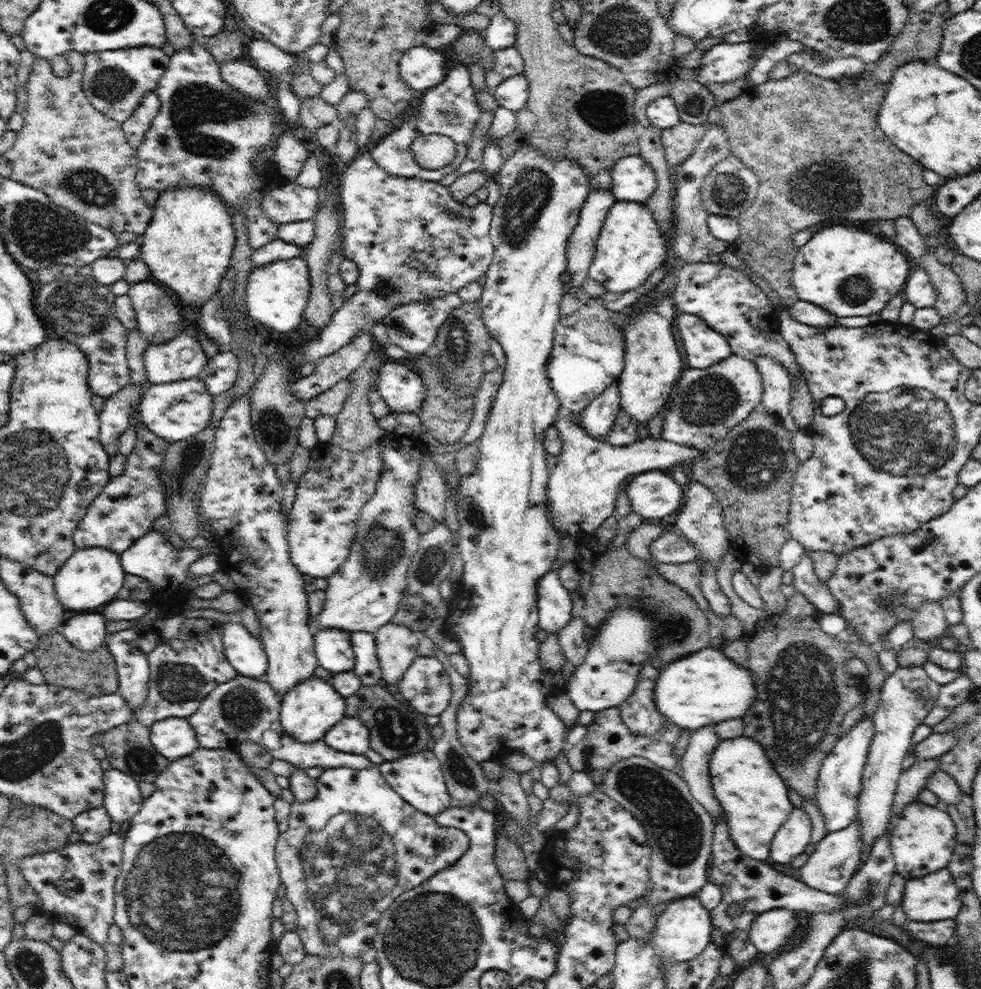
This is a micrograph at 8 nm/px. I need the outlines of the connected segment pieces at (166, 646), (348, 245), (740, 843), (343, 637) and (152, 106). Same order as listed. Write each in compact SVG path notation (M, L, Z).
M187 618L182 622L181 631L173 639L166 640L158 636L160 640L156 648L149 654L149 691L143 707L138 709L134 717L144 726L152 726L156 721L165 718L188 718L194 714L200 703L210 694L217 686L236 678L239 674L236 669L228 662L223 649L223 634L220 628L221 622L203 618Z
M365 150L348 163L348 168L340 172L342 185L338 186L339 209L342 212L342 253L348 260L354 261L359 268L359 277L355 282L357 291L352 298L339 306L328 326L314 336L304 348L294 350L289 362L297 372L306 362L316 362L346 347L354 336L368 332L371 334L377 322L398 306L408 306L422 302L428 297L439 297L446 293L457 293L470 282L477 281L486 274L493 259L494 245L489 230L493 215L493 206L486 202L468 207L463 201L456 200L439 182L428 182L419 178L402 178L384 172Z
M744 736L720 739L719 742L710 760L710 780L714 796L724 808L734 845L742 855L768 861L774 835L794 808L788 800L788 788L776 774L759 742Z
M322 628L314 635L314 648L320 666L332 673L348 672L355 667L350 632Z
M151 90L142 100L140 106L126 122L121 123L128 144L138 150L145 139L154 117L160 111L160 100L155 90Z

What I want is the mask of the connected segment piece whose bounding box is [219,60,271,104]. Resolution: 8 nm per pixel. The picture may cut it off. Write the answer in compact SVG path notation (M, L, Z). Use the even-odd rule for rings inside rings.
M236 60L221 64L219 69L222 78L231 87L253 99L261 99L264 104L271 103L267 76L255 66Z

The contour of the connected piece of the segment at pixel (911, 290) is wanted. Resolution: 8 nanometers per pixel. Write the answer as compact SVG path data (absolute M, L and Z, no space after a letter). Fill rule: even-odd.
M921 264L914 272L909 274L902 293L905 302L912 304L916 308L934 307L934 303L936 303L938 296L938 291L931 283L928 273Z

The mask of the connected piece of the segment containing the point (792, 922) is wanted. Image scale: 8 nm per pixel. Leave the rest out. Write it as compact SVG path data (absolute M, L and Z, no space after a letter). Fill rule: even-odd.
M776 908L767 910L756 918L749 931L749 937L762 956L780 950L780 946L784 946L794 932L799 933L800 928L794 910Z

